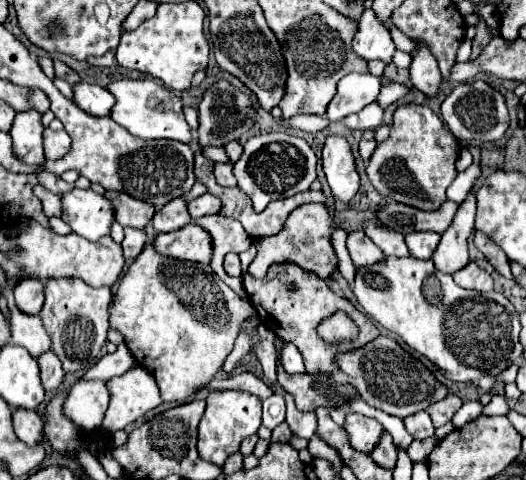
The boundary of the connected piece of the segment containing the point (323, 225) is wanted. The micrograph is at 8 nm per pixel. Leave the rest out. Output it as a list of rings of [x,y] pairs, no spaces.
[[[308,203],[308,205],[298,207],[296,211],[292,211],[292,215],[288,217],[288,223],[284,225],[284,229],[278,235],[254,241],[254,245],[258,247],[258,255],[248,265],[248,273],[252,277],[264,277],[272,263],[290,261],[290,263],[300,265],[306,271],[316,273],[318,277],[330,277],[338,267],[338,257],[332,247],[334,229],[336,229],[336,223],[334,223],[334,217],[326,205]]]

